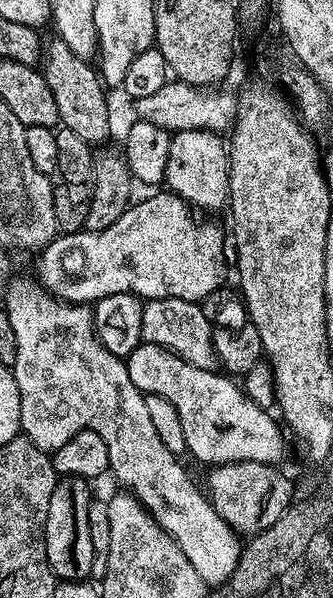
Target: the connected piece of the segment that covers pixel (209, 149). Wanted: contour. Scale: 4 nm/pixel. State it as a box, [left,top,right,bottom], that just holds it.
[164,130,230,210]

